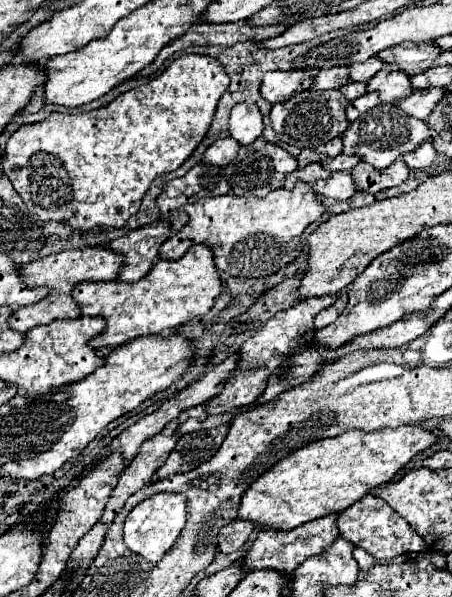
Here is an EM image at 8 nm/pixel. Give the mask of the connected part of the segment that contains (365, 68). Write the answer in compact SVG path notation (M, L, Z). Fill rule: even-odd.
M372 57L364 63L354 63L350 65L350 81L360 81L360 83L366 83L370 77L374 77L380 69L384 67L384 63L378 59L378 57Z

